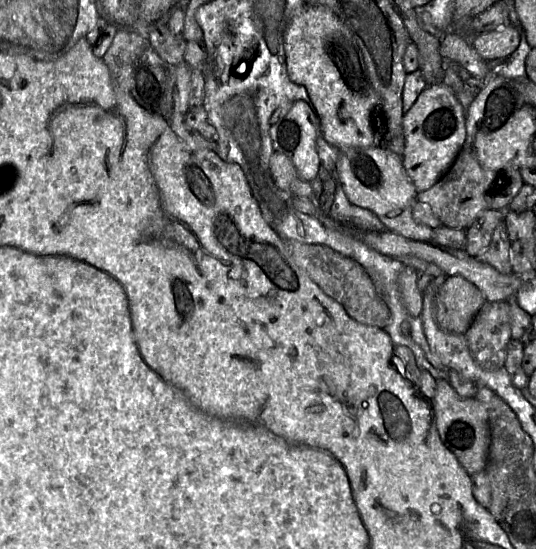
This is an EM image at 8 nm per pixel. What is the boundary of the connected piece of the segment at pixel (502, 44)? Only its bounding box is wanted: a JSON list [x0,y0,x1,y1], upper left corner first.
[471,25,520,61]

